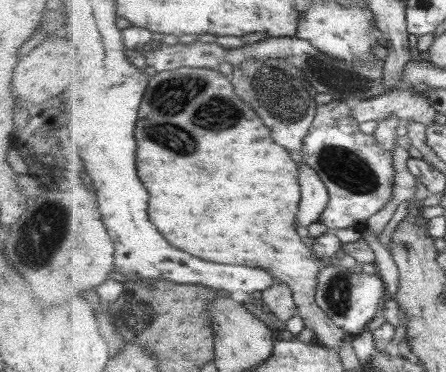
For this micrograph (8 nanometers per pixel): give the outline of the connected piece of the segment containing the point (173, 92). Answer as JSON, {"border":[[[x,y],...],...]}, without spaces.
{"border":[[[192,67],[151,74],[139,112],[138,126],[135,129],[135,134],[139,143],[137,158],[139,161],[140,179],[144,179],[144,185],[148,187],[148,191],[152,191],[152,203],[150,203],[152,223],[156,223],[156,227],[160,227],[160,231],[164,231],[164,235],[168,235],[168,241],[174,247],[180,247],[182,251],[188,251],[190,255],[196,255],[196,257],[200,257],[204,261],[224,263],[224,265],[248,265],[248,267],[258,267],[270,271],[275,279],[284,281],[293,289],[293,298],[299,308],[299,315],[303,318],[305,328],[315,334],[314,341],[339,353],[342,341],[350,337],[328,317],[328,314],[317,303],[319,271],[322,267],[326,266],[328,261],[325,258],[315,256],[313,250],[308,249],[304,245],[302,237],[296,231],[298,224],[296,221],[299,221],[298,213],[300,211],[300,204],[303,201],[301,184],[298,183],[299,166],[290,157],[289,151],[275,142],[275,139],[272,137],[272,130],[263,123],[258,113],[249,103],[240,99],[240,96],[236,94],[231,77],[224,77],[217,70]]]}

